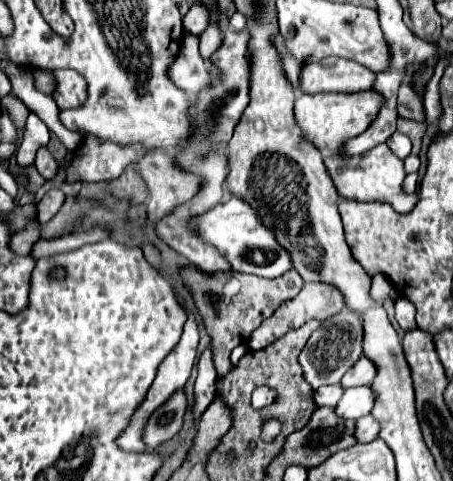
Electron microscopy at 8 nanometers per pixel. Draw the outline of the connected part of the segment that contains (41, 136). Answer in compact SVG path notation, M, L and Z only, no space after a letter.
M29 114L27 132L23 132L21 138L23 140L21 140L19 150L17 150L17 164L21 168L27 168L27 166L33 164L37 148L49 142L49 130L47 130L45 122L37 114Z

